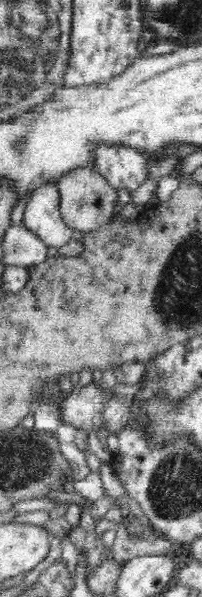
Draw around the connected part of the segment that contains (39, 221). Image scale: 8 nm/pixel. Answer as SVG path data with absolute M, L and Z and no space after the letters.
M60 178L44 182L30 196L23 212L23 222L48 247L57 249L73 237L73 230L64 222L60 211Z

